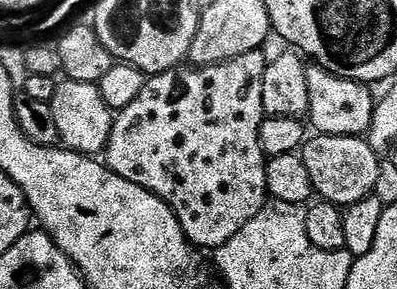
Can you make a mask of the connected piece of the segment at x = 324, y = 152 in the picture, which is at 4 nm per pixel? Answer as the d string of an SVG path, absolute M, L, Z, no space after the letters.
M314 134L300 149L308 178L312 178L315 193L325 203L336 204L345 210L374 194L376 178L380 178L380 155L361 136L324 136Z

